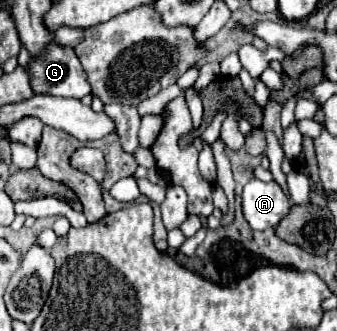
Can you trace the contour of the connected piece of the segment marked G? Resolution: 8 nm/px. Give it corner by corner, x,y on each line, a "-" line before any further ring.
51,41
41,55
29,59
27,73
35,95
57,95
83,99
91,93
87,75
71,47
57,47

